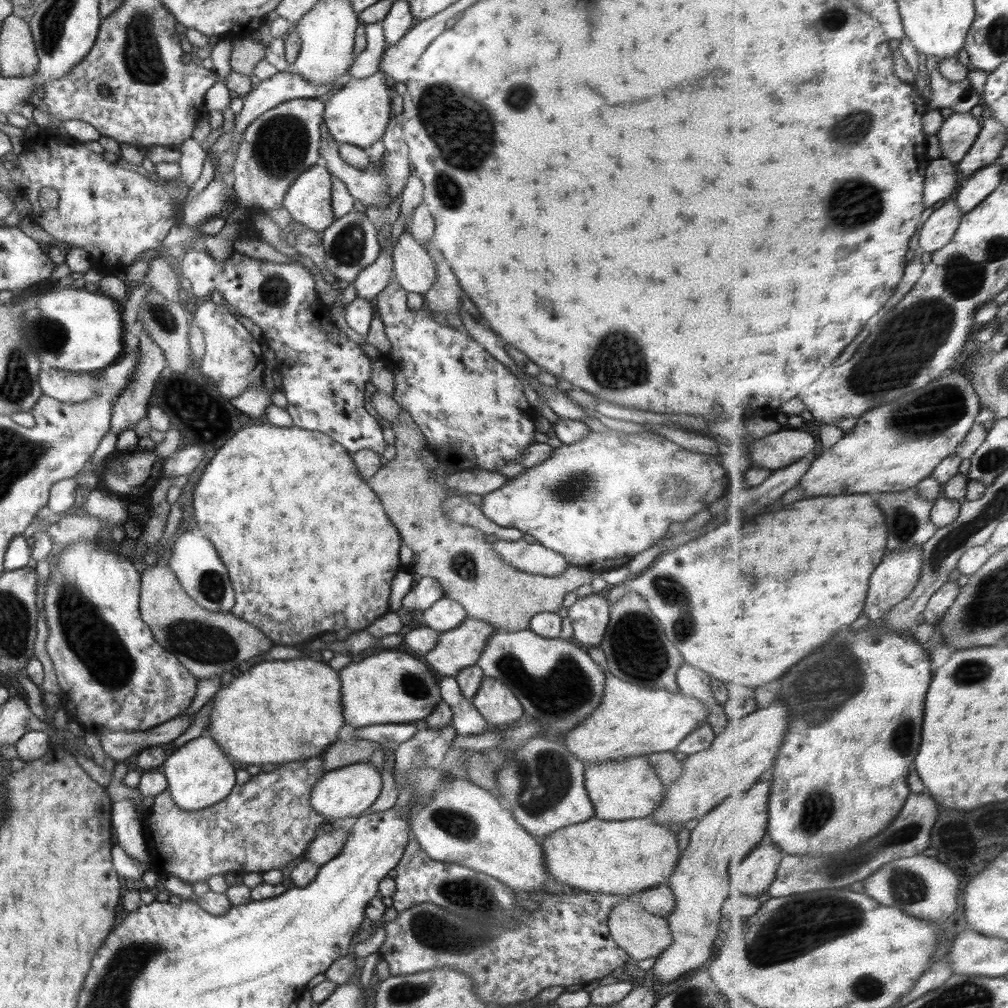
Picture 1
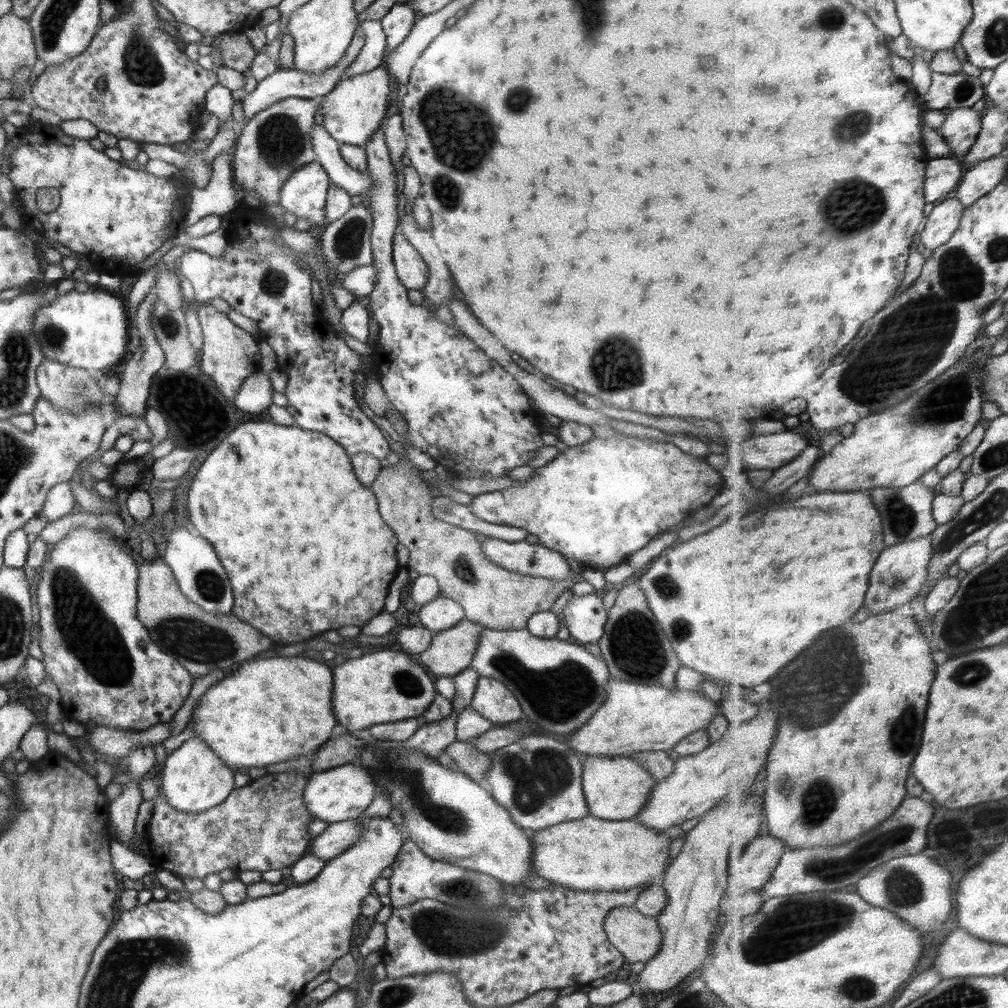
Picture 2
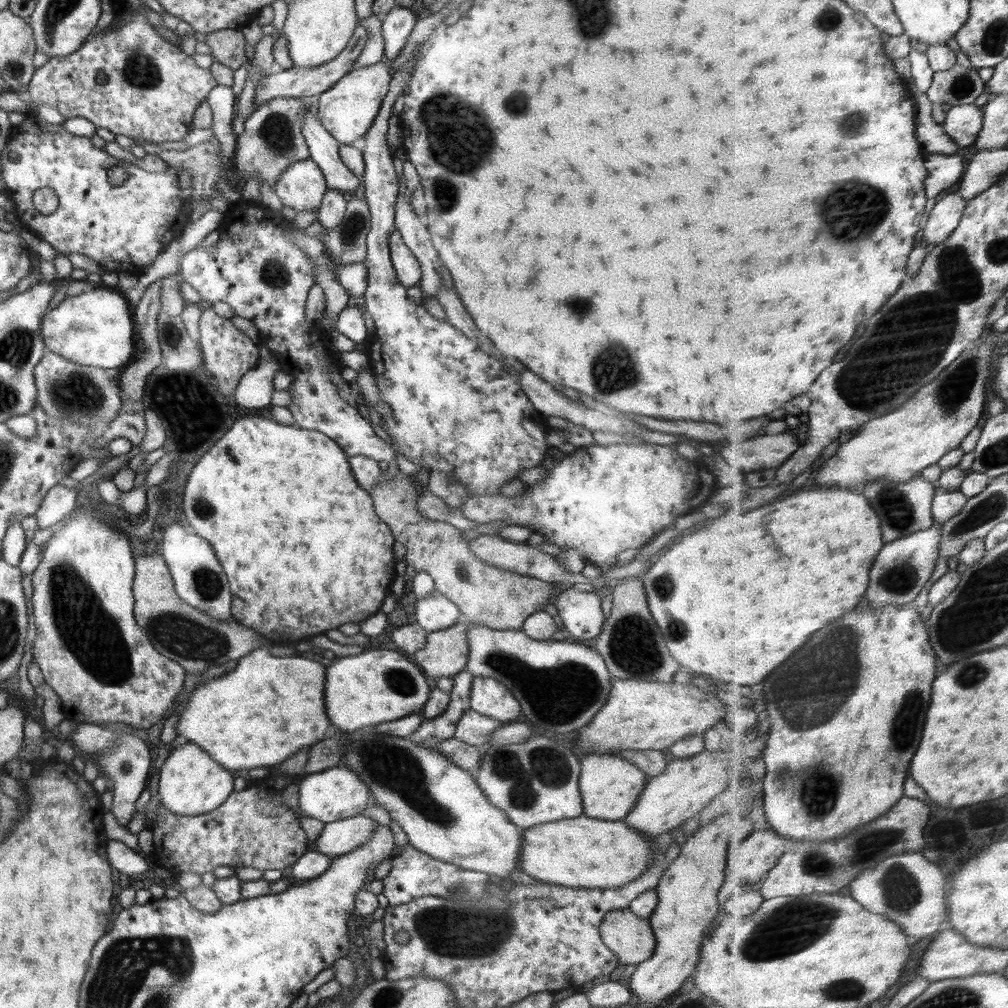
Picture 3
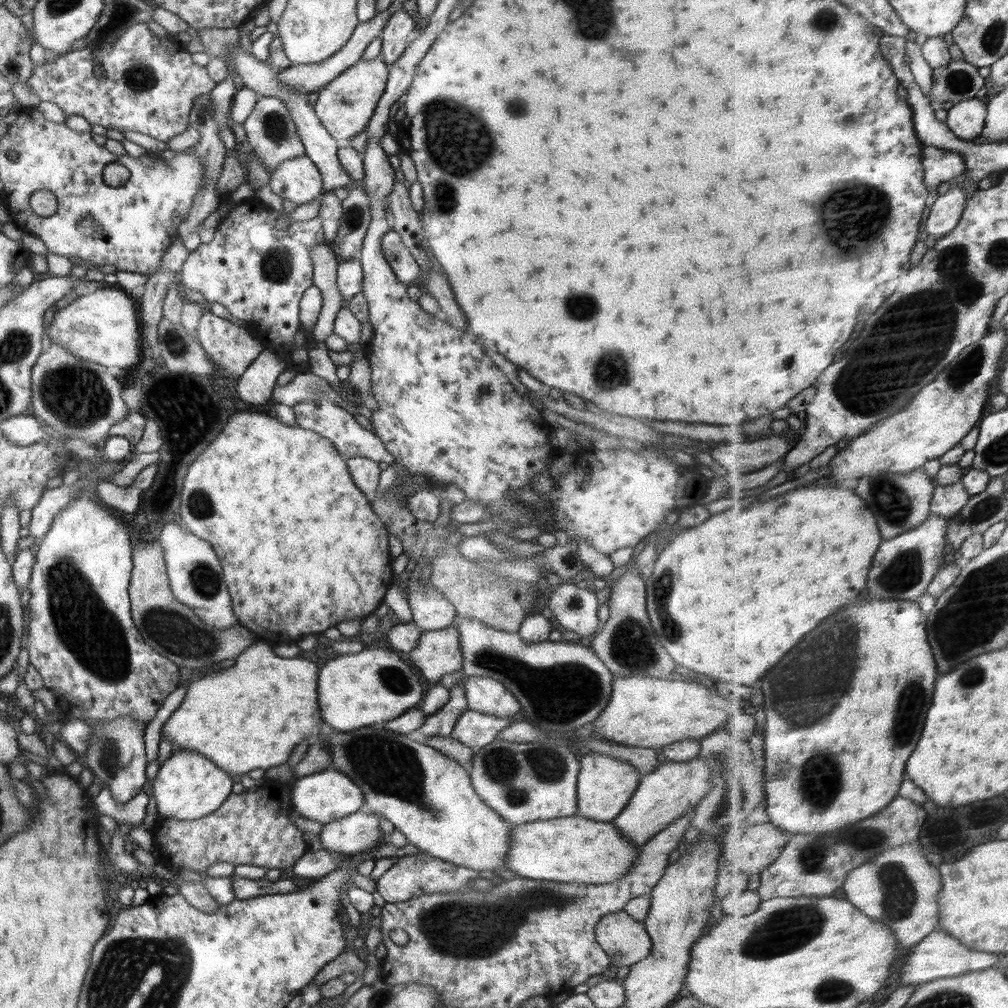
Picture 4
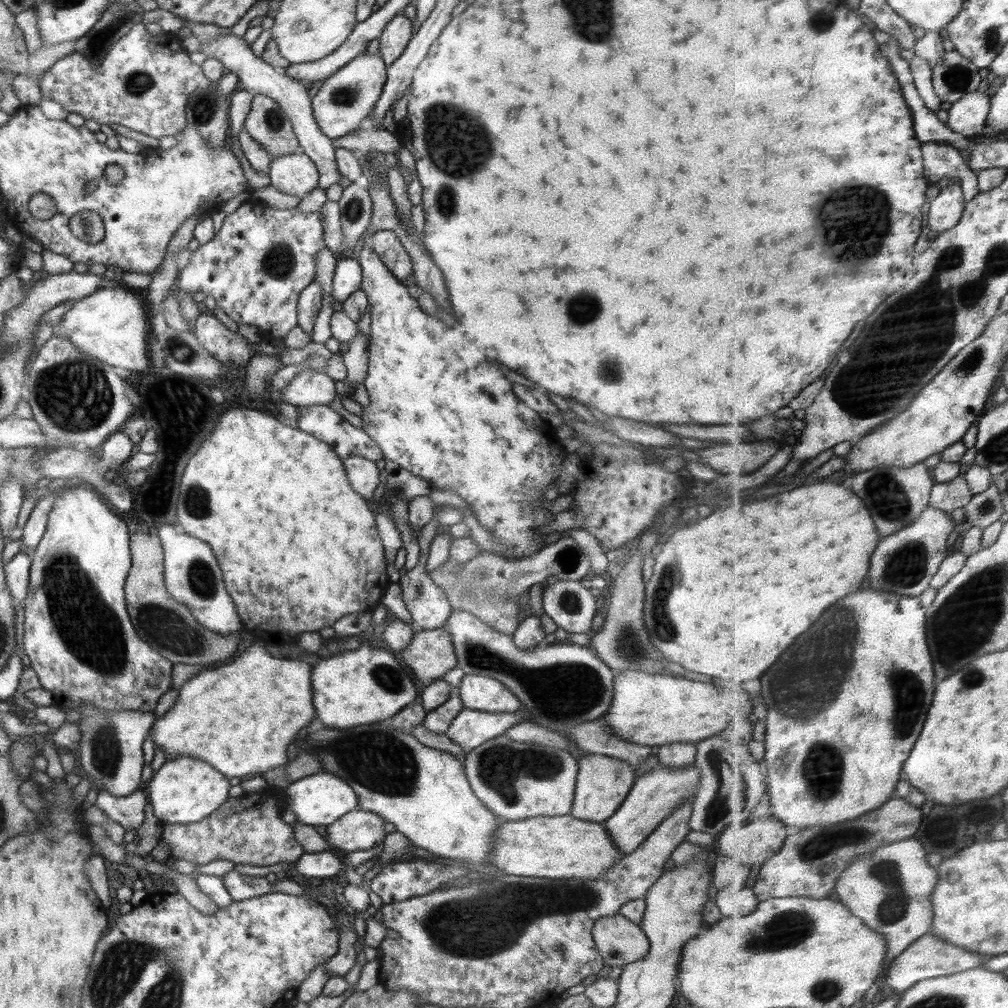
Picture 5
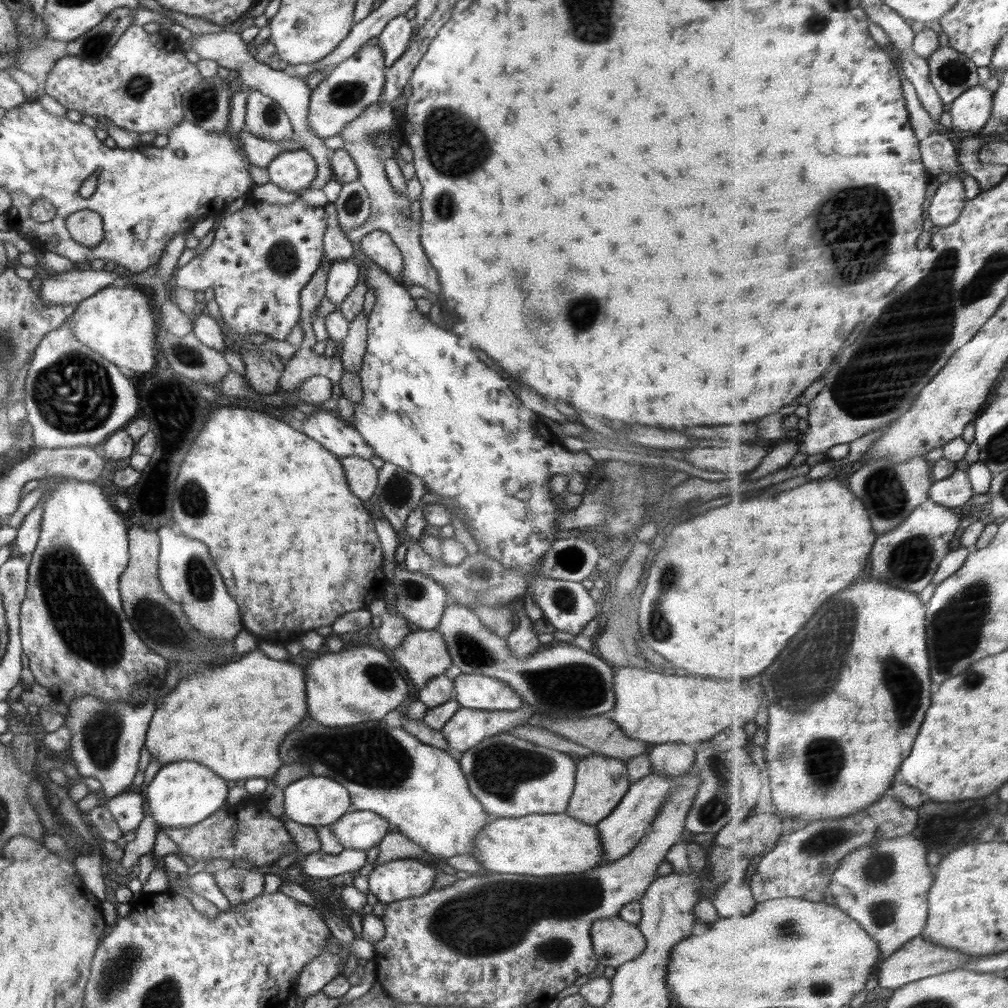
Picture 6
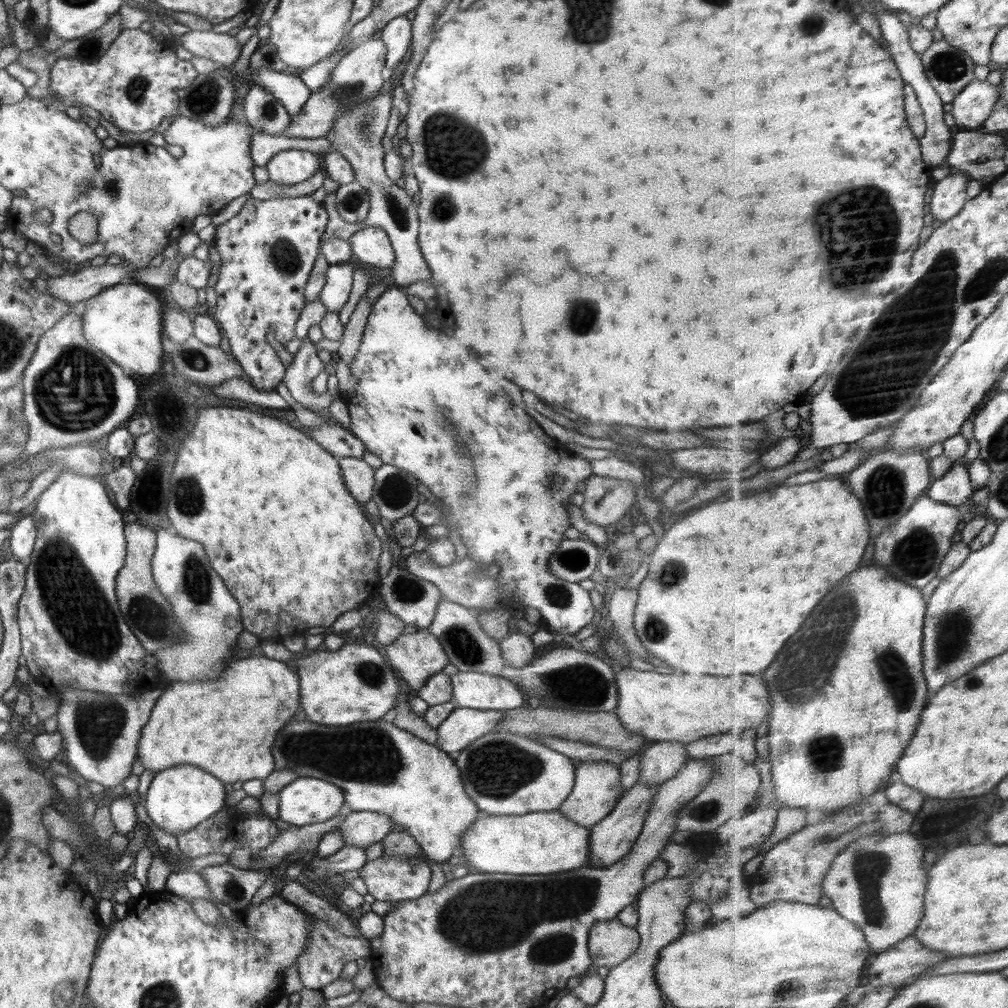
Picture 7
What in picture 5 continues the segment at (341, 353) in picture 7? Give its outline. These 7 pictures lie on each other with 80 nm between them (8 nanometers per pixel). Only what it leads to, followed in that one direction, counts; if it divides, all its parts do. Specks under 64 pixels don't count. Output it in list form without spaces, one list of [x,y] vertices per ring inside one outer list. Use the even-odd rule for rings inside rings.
[[[357,330],[357,335],[354,337],[354,340],[348,342],[350,344],[348,351],[339,355],[347,368],[346,383],[350,382],[355,385],[364,383],[369,361],[367,342],[366,337]]]

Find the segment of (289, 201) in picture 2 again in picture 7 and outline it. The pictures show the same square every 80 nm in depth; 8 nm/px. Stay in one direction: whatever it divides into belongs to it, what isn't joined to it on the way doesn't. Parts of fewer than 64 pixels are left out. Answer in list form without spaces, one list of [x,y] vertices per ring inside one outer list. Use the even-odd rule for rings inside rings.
[[[281,150],[265,166],[269,180],[281,185],[300,185],[319,169],[320,160],[316,153],[309,150]]]

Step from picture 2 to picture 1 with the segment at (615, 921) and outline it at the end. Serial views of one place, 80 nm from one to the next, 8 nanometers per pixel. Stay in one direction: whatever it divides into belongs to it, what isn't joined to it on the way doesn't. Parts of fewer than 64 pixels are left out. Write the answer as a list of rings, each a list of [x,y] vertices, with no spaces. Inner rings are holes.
[[[628,898],[616,903],[611,908],[607,921],[613,940],[637,961],[660,956],[673,941],[667,918],[644,910],[636,898]]]

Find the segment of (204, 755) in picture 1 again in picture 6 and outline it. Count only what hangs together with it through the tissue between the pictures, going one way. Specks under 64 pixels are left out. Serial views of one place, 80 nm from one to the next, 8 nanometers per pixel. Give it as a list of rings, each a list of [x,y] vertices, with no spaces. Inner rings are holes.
[[[194,761],[162,765],[146,788],[150,816],[163,827],[189,827],[216,813],[227,802],[228,783],[207,766]]]

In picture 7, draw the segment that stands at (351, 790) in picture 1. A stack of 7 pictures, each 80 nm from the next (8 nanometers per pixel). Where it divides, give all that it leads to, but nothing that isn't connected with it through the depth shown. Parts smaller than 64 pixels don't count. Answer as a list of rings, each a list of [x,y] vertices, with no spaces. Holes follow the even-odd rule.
[[[295,778],[278,793],[279,819],[296,826],[326,822],[346,806],[342,789],[319,778]]]

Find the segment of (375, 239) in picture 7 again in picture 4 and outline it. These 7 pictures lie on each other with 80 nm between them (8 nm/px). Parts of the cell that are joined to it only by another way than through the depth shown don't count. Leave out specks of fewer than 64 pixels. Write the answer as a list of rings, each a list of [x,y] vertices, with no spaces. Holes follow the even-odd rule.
[[[390,229],[382,237],[381,247],[384,258],[395,272],[397,279],[404,285],[409,286],[418,283],[421,269],[415,258],[408,252],[408,249],[401,241],[401,236]]]

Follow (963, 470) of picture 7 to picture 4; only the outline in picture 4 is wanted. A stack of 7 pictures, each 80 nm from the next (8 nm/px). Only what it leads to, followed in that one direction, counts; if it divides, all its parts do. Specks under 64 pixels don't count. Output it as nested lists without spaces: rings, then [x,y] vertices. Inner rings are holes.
[[[962,480],[950,486],[938,486],[931,509],[934,514],[955,518],[972,497]]]

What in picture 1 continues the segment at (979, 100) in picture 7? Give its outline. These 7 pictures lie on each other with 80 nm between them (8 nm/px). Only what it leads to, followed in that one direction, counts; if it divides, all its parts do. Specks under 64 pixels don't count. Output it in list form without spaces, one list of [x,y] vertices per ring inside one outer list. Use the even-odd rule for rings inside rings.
[[[955,113],[939,132],[943,156],[958,165],[971,152],[982,132],[983,126],[974,114]]]

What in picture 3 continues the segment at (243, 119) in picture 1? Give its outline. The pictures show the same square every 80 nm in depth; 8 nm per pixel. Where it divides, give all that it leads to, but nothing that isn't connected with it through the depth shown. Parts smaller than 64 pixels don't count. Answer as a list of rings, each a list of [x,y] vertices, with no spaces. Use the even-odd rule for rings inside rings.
[[[360,24],[355,28],[354,34],[350,37],[346,48],[336,56],[334,60],[318,67],[298,67],[293,66],[288,69],[284,69],[282,72],[272,74],[268,78],[264,78],[260,82],[260,86],[255,89],[254,106],[253,109],[262,106],[265,102],[278,97],[294,97],[297,99],[307,99],[311,96],[318,96],[322,94],[326,89],[330,89],[332,85],[336,84],[340,78],[343,78],[348,72],[353,70],[356,60],[358,60],[364,45],[368,38],[368,31]]]

